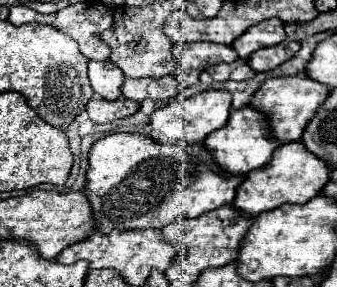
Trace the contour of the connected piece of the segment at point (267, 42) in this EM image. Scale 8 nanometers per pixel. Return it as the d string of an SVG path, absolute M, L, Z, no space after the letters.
M266 19L258 25L250 27L250 31L246 31L244 35L240 35L232 43L232 49L238 53L240 59L248 59L250 53L254 53L262 47L278 45L282 39L286 39L284 23L280 19Z

